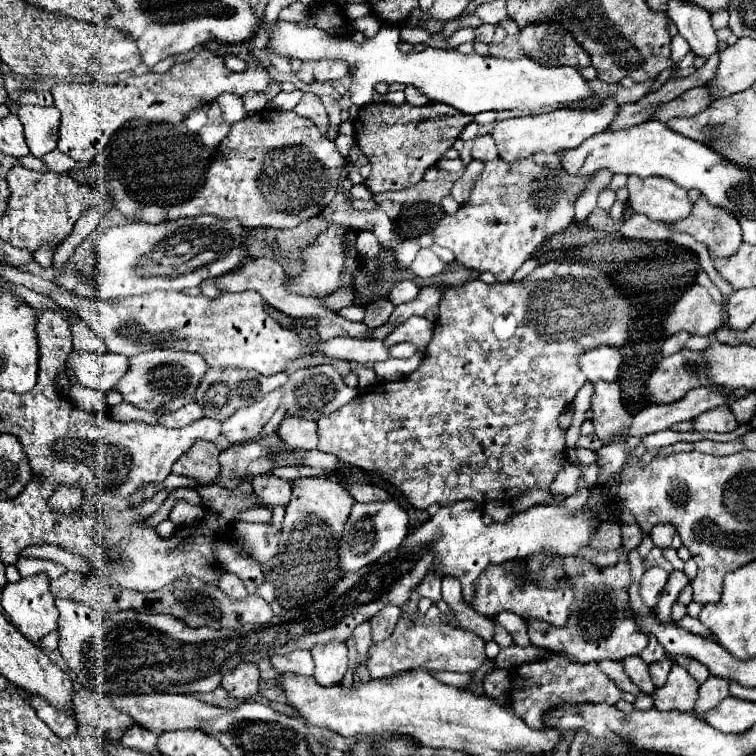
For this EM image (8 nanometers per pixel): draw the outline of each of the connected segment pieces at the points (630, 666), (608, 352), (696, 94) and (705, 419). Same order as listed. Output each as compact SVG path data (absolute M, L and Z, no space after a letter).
M628 656L622 660L624 662L624 672L630 676L630 680L646 694L652 694L656 690L656 686L652 686L650 676L648 676L648 666L644 664L644 660L640 660L640 656Z
M610 346L592 348L584 356L580 356L580 368L592 384L596 384L598 380L616 382L622 366L624 366L622 352L618 348L610 348Z
M706 86L700 88L690 88L686 90L682 96L678 96L676 100L662 104L656 112L654 112L654 120L666 122L670 118L678 118L678 116L692 116L692 114L700 114L702 110L706 110L710 104L714 102L712 98L712 90Z
M718 406L702 412L692 420L696 432L732 432L738 428L738 422L728 406Z

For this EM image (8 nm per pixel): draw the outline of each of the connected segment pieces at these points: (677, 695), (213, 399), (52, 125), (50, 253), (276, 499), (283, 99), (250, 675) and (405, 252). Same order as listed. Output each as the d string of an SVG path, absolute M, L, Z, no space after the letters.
M672 662L672 670L668 674L666 684L652 694L654 708L692 712L698 688L700 686L696 684L696 680L686 670L680 668L676 662Z
M210 368L204 374L200 386L196 388L196 402L202 406L206 418L224 422L238 408L254 404L256 400L260 400L262 396L266 396L270 390L274 390L274 388L286 384L286 382L288 382L288 374L284 374L284 372L274 374L272 378L266 378L266 376L260 376L258 372L248 372L248 370L236 370L236 368L224 368L224 370L218 368L216 370L216 368Z
M20 106L18 118L24 126L30 154L40 158L56 148L60 112L56 106Z
M44 244L40 250L34 252L34 260L36 260L40 266L50 266L50 264L52 264L52 258L54 258L54 252L56 252L56 248Z
M270 472L252 476L252 486L254 486L254 492L260 496L260 500L268 508L274 508L278 504L288 504L288 500L290 500L292 482L284 480L284 478L278 478Z
M300 90L292 92L292 94L280 92L280 94L278 94L270 104L268 104L268 108L276 110L276 112L290 112L290 110L294 110L294 108L296 108L296 104L298 104L300 96L302 96L302 92L300 92Z
M240 662L222 678L222 686L236 698L248 698L258 692L258 666L254 662Z
M410 238L410 240L404 240L396 252L396 264L400 268L408 268L412 264L412 260L416 258L420 250L420 244L418 244L418 238Z

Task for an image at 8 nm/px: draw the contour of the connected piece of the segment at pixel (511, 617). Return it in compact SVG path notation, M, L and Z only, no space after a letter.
M500 612L500 616L496 616L496 620L502 628L506 628L512 634L512 638L518 646L530 646L528 628L526 628L526 622L520 620L520 616L516 616L512 612Z

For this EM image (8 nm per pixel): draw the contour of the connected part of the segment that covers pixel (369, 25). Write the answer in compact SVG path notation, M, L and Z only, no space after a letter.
M366 14L366 16L358 18L358 20L352 20L352 26L354 26L356 32L362 32L366 38L376 36L376 32L382 28L382 24L372 14Z

